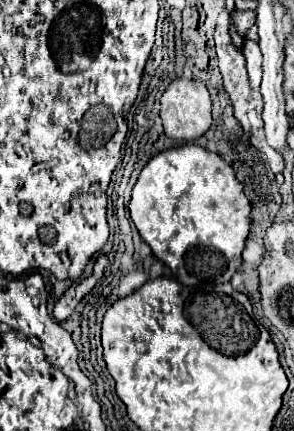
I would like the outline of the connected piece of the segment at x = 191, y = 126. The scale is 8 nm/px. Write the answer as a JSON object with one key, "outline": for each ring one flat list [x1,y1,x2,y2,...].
{"outline":[[177,78,169,84,165,94,161,96,161,120,165,134,173,140,195,140,203,136,209,126,211,126,211,98,209,90,201,80,187,80,187,78]]}

